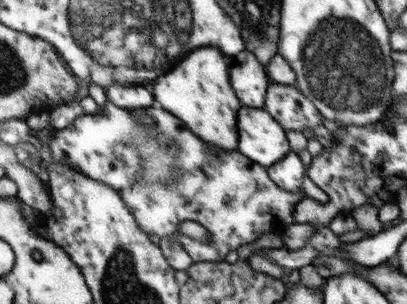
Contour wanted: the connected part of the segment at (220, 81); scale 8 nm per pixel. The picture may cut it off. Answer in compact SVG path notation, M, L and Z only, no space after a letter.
M197 48L171 72L159 76L153 88L159 107L183 120L195 136L213 146L237 150L237 110L241 104L229 84L227 62L229 60L215 48Z

